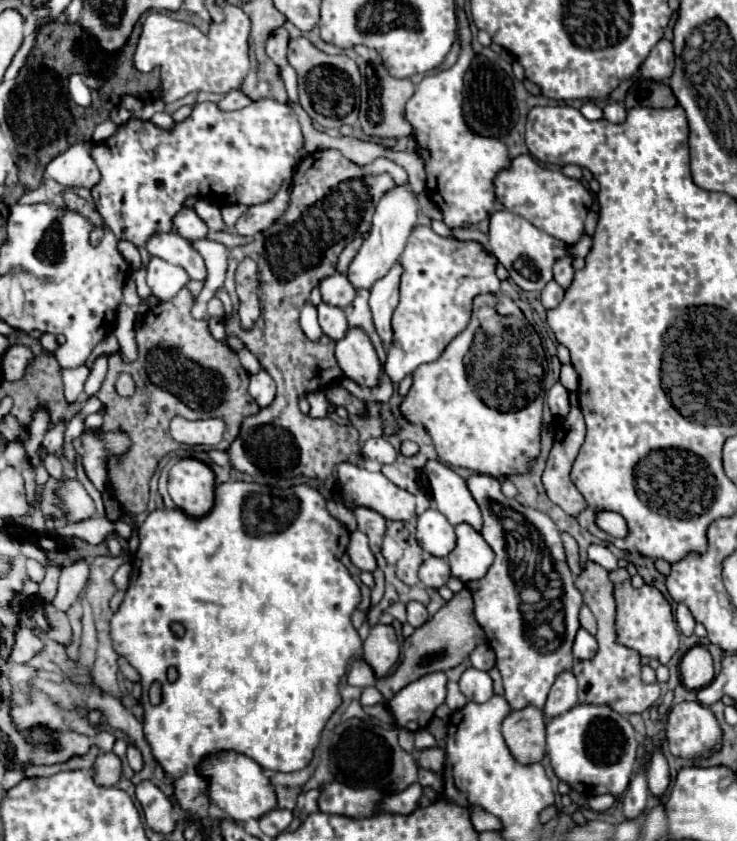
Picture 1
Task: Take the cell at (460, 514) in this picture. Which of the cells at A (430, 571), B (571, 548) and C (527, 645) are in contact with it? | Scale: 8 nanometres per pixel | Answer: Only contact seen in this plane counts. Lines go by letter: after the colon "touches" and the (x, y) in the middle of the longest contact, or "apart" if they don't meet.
A: apart
B: apart
C: touches (476, 503)

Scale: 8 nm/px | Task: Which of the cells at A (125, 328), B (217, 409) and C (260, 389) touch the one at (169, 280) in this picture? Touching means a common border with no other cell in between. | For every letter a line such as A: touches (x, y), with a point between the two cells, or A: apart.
A: apart
B: touches (175, 295)
C: apart

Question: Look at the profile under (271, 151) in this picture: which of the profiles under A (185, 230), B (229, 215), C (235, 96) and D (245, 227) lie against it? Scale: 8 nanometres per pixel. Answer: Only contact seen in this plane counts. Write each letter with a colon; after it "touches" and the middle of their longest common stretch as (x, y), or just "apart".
A: touches (174, 216)
B: touches (234, 203)
C: touches (231, 110)
D: touches (271, 197)

